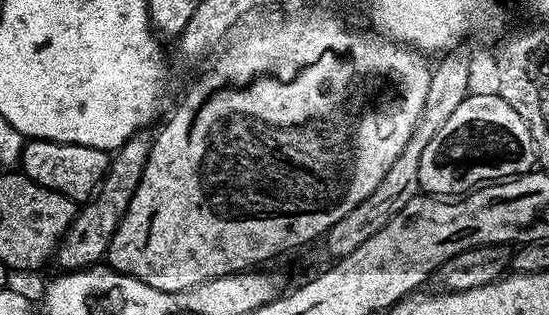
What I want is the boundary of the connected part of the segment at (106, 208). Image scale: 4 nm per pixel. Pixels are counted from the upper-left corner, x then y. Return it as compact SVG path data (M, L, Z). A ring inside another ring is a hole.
M139 135L121 145L113 154L105 179L98 186L94 196L75 212L73 223L62 236L62 242L58 244L56 262L58 261L59 270L89 269L105 258L112 243L112 235L116 235L128 211L128 203L132 203L132 195L136 195L136 187L140 187L151 144L149 136L146 138L146 135Z

